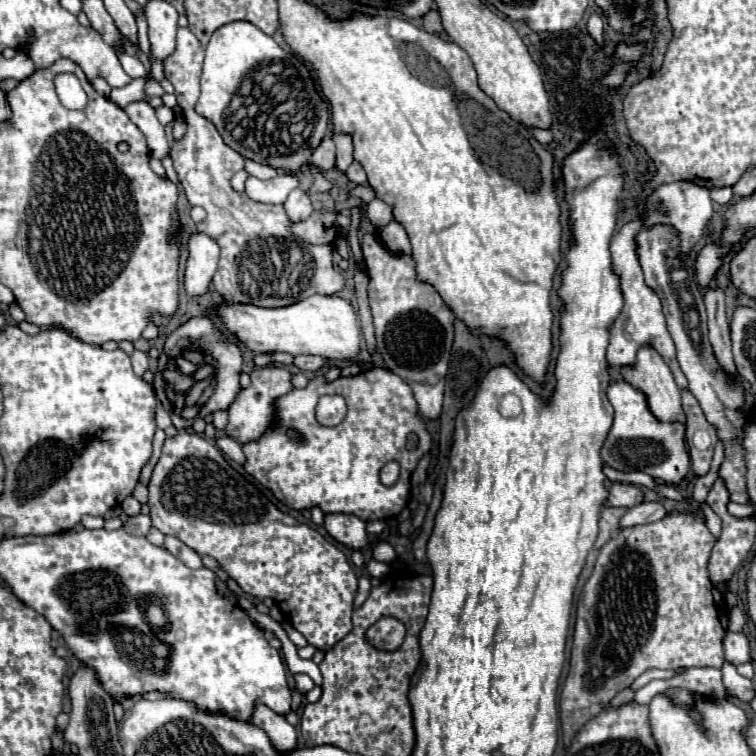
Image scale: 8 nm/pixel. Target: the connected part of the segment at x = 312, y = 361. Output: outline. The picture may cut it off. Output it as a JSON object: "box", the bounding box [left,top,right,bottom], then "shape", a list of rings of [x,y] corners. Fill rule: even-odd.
{"box":[295,356,325,372],"shape":[[[295,356],[295,366],[303,372],[317,372],[325,366],[325,360],[321,356]]]}

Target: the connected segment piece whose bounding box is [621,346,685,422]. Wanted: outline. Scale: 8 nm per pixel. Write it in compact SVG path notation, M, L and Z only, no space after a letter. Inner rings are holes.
M641 346L635 364L623 366L621 374L631 386L647 394L649 408L661 422L685 422L679 386L655 348Z

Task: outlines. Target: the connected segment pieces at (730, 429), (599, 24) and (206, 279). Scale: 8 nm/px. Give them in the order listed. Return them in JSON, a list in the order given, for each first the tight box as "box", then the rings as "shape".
[{"box":[637,226,749,504],"shape":[[[653,226],[649,230],[641,230],[637,236],[637,254],[641,268],[645,272],[645,282],[651,286],[663,302],[663,312],[667,318],[669,334],[677,346],[677,358],[681,370],[689,382],[691,394],[697,398],[703,408],[707,420],[717,428],[719,438],[725,444],[725,462],[719,470],[719,478],[725,480],[729,488],[731,500],[739,504],[749,504],[747,488],[745,488],[745,450],[737,442],[737,434],[743,432],[747,416],[741,412],[743,406],[743,388],[739,382],[727,378],[719,368],[709,338],[707,338],[707,314],[703,304],[701,288],[697,286],[695,270],[687,254],[679,250],[679,236],[669,226]]]},{"box":[587,12,603,46],"shape":[[[595,12],[595,14],[591,14],[591,18],[587,20],[587,30],[589,30],[589,34],[593,36],[593,40],[601,46],[603,44],[603,18],[601,18],[601,14],[599,12]]]},{"box":[185,234,219,296],"shape":[[[193,234],[189,240],[189,258],[185,266],[185,290],[191,296],[203,296],[209,290],[217,270],[219,246],[205,234]]]}]

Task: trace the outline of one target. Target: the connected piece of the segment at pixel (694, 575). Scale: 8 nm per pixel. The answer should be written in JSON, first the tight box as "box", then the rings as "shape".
{"box":[561,514,727,746],"shape":[[[667,514],[663,520],[623,528],[599,552],[591,578],[587,580],[579,604],[573,634],[571,668],[561,690],[561,730],[565,746],[575,732],[609,706],[611,698],[631,686],[631,682],[649,668],[721,668],[723,636],[727,632],[727,604],[721,590],[709,580],[707,560],[715,546],[715,536],[691,514]]]}

